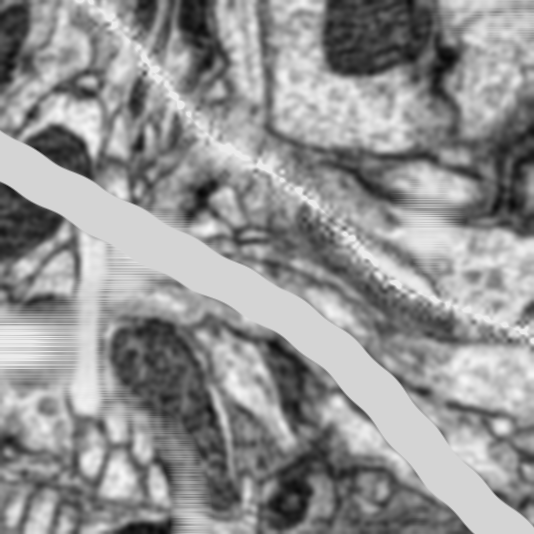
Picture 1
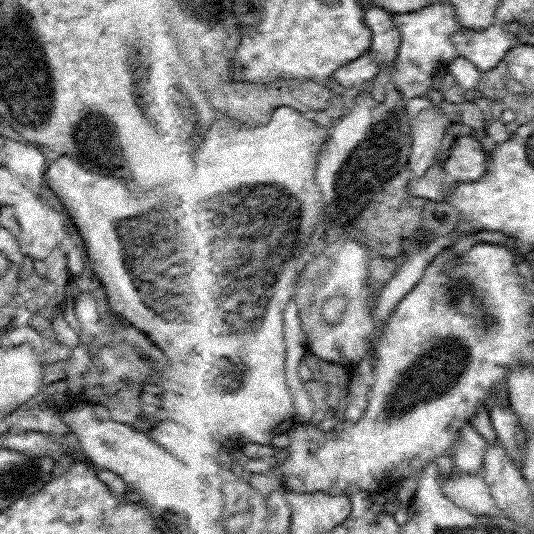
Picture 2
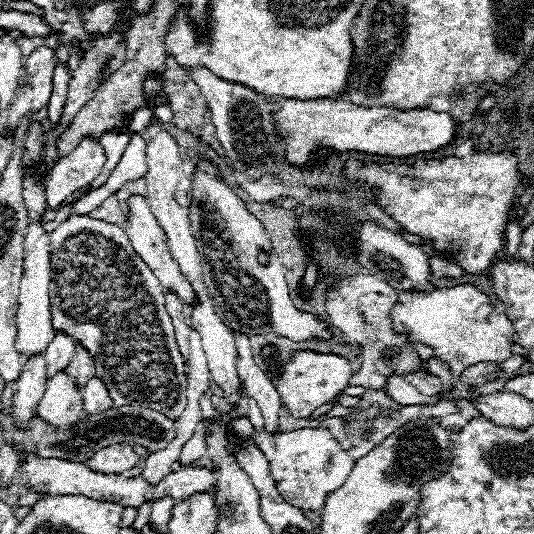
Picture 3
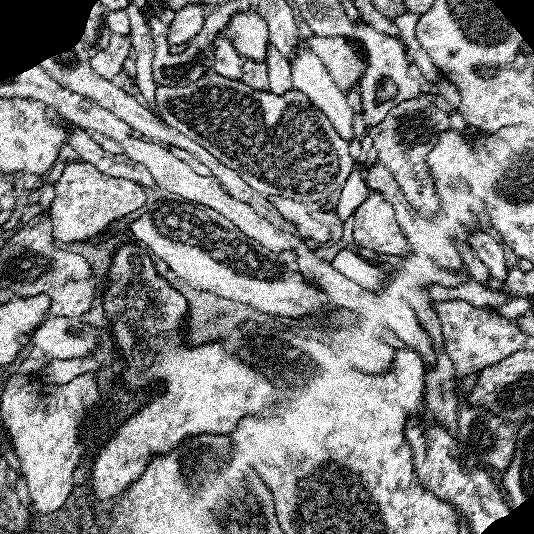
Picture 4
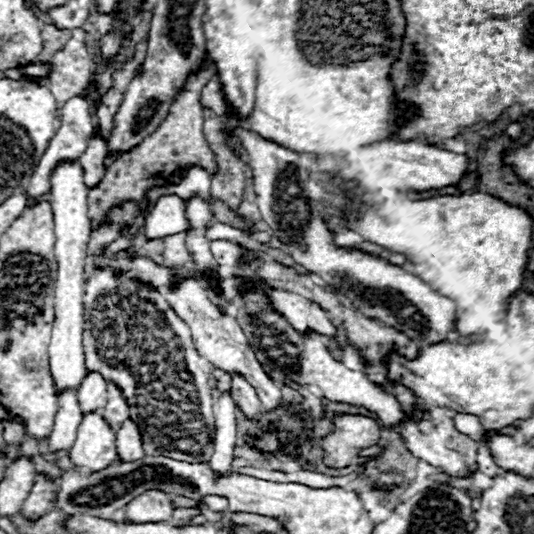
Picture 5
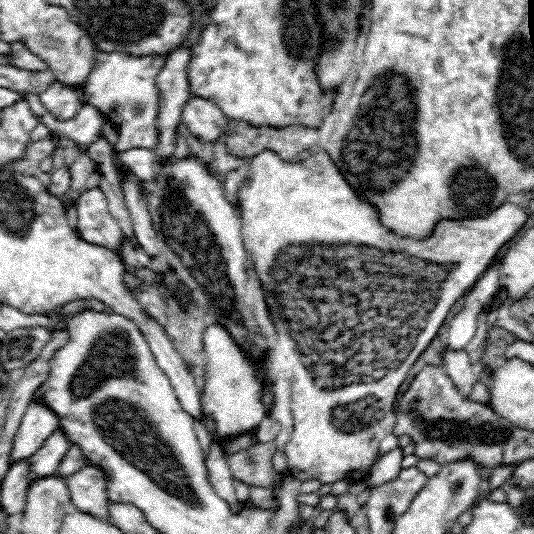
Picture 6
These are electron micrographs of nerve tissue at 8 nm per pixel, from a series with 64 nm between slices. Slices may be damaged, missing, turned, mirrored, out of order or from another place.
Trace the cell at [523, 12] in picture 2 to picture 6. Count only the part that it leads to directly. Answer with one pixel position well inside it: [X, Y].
[23, 59]

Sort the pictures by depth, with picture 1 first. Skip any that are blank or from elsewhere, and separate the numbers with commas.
1, 5, 3, 4, 6, 2

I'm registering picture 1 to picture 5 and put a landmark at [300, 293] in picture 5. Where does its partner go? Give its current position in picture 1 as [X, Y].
[332, 291]

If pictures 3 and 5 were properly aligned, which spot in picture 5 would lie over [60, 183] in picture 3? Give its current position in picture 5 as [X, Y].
[95, 234]

